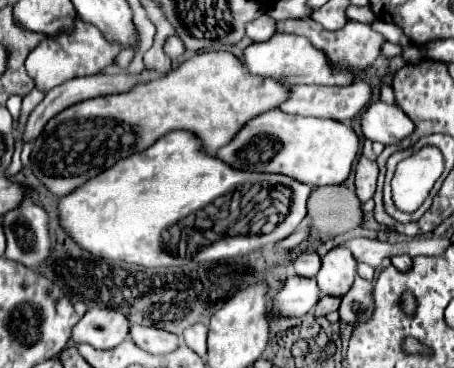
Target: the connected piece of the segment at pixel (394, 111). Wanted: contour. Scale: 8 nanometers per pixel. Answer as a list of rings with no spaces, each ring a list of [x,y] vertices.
[[[376,100],[362,114],[362,134],[372,142],[398,144],[414,130],[412,120],[392,104]]]

